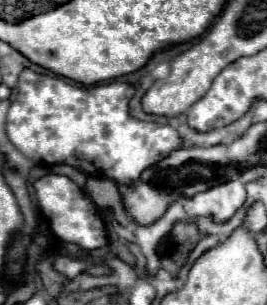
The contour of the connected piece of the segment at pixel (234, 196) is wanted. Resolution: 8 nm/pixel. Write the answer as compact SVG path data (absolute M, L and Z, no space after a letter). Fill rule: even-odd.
M239 180L223 182L213 186L211 190L199 192L191 198L183 200L183 208L187 216L211 216L217 222L229 220L245 202L245 186Z

